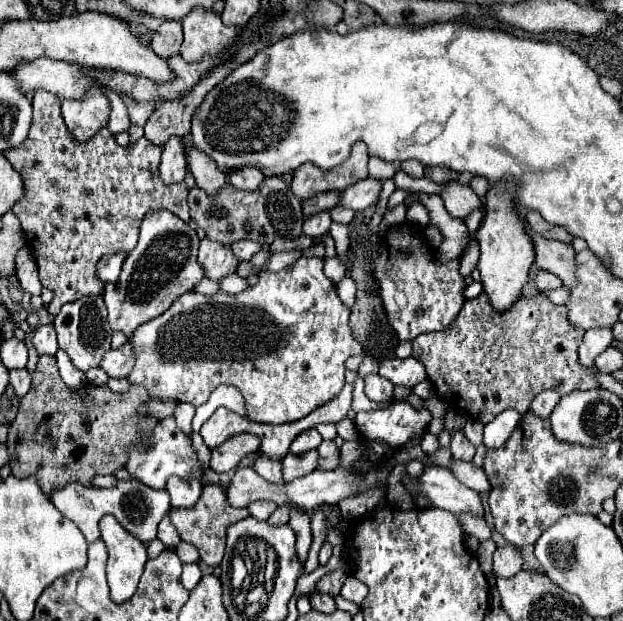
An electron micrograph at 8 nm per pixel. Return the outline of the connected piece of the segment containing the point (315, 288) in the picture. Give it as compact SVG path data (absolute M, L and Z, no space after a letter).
M300 258L294 268L288 270L280 270L280 272L260 272L260 280L254 286L248 286L244 292L240 294L226 294L226 292L218 292L214 296L206 296L200 292L186 292L182 296L176 298L176 302L158 318L152 318L150 322L144 322L142 326L138 326L138 330L134 330L130 344L134 350L134 370L128 374L128 382L130 384L140 384L146 388L146 392L150 396L162 398L162 400L178 400L178 402L190 402L194 406L200 406L202 402L206 402L206 398L210 396L210 392L214 388L218 388L220 384L232 384L240 390L240 394L244 396L246 402L246 414L250 420L256 422L266 422L266 424L284 424L284 422L294 422L300 420L304 416L308 416L312 410L316 410L318 406L324 406L328 400L332 400L340 388L344 386L344 362L348 356L354 354L362 354L362 346L360 342L352 336L352 330L348 326L348 316L350 316L350 308L342 304L342 300L336 294L336 286L334 282L330 282L324 272L322 272L322 260L320 258Z

